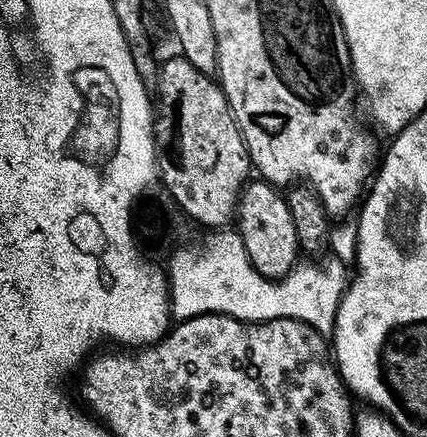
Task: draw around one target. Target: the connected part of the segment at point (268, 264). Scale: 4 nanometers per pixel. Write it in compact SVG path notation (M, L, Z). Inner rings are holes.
M246 183L241 190L241 200L237 202L235 230L243 239L251 265L263 277L270 280L282 279L299 263L295 221L291 221L288 198L272 183Z

